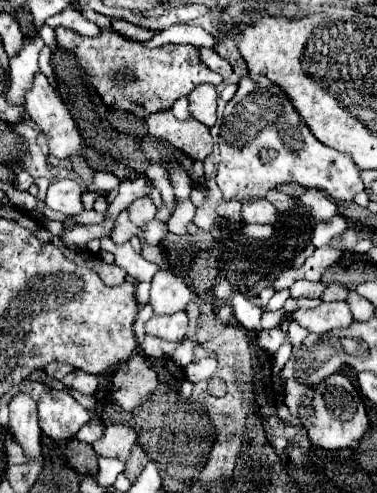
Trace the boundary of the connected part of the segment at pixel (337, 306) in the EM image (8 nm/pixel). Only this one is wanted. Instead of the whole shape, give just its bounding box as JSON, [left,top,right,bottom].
[290,302,354,334]

